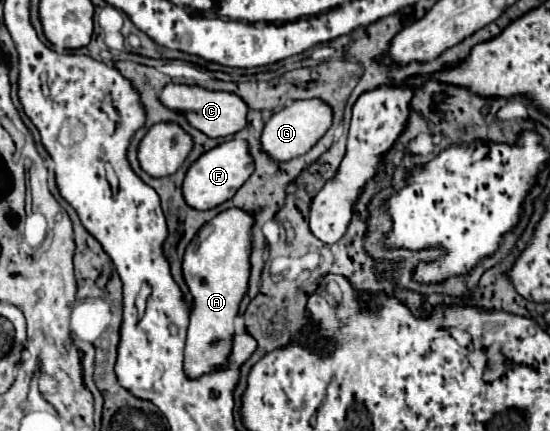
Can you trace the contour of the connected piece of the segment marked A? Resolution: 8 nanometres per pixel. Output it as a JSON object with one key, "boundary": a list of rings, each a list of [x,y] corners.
{"boundary":[[[227,209],[207,221],[199,235],[187,245],[183,255],[183,279],[189,287],[193,307],[189,315],[185,345],[185,375],[199,379],[205,373],[223,369],[231,355],[231,339],[235,337],[233,319],[247,291],[249,251],[251,251],[253,215],[241,209]]]}

